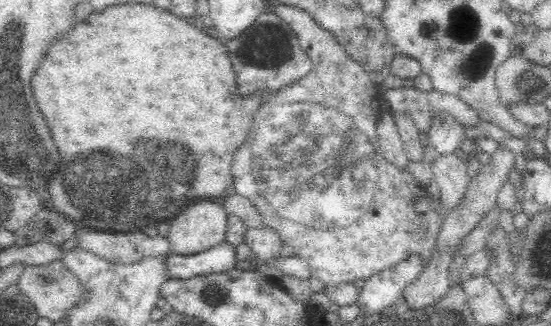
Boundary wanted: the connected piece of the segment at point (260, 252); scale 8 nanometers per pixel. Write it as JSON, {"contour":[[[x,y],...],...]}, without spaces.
{"contour":[[[265,225],[260,229],[257,227],[248,228],[245,243],[260,259],[260,263],[266,263],[268,260],[278,257],[285,242],[272,226]]]}

